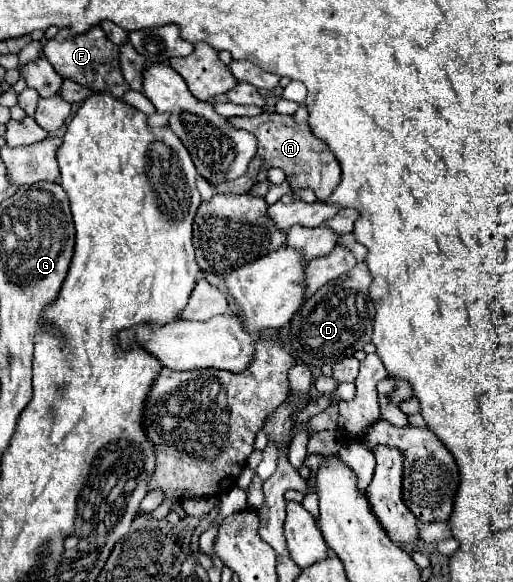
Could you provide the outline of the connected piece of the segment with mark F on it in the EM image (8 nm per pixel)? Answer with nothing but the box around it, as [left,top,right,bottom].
[43,25,129,97]

